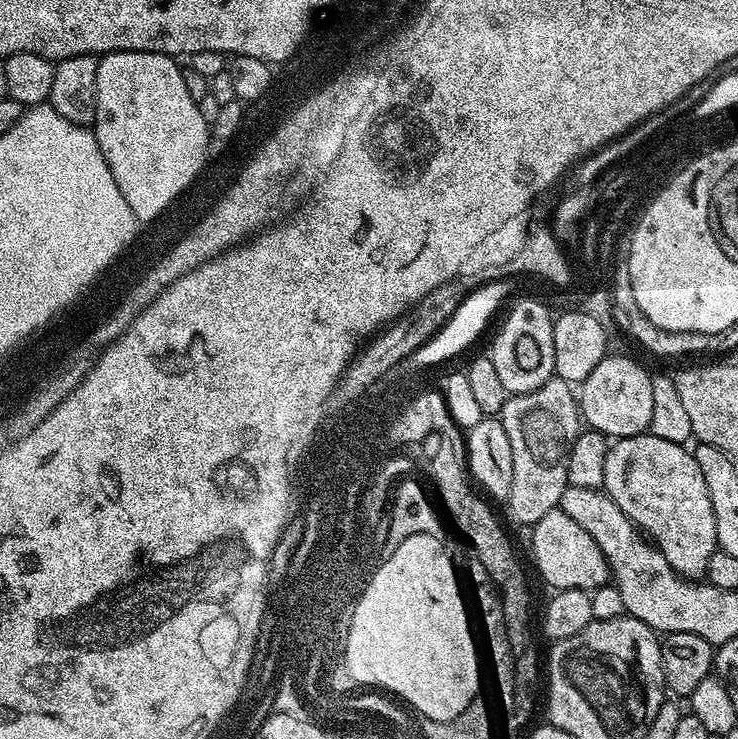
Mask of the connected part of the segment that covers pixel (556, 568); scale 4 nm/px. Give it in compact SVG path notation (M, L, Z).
M559 510L546 514L531 529L532 556L536 559L536 568L540 576L549 584L549 589L583 588L595 590L603 584L609 583L610 569L598 542L574 522L574 518L566 518L566 514Z

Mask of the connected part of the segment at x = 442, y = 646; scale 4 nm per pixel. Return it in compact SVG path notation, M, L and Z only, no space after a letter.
M416 533L412 537L406 537L405 540L395 545L395 547L380 560L375 572L369 577L364 591L356 598L355 605L352 609L352 619L347 621L347 628L352 631L352 636L349 640L349 663L351 664L353 676L359 676L361 682L387 684L397 692L404 693L404 696L408 698L407 707L412 710L417 708L428 722L449 721L462 714L471 700L480 692L482 681L482 667L470 657L471 649L475 648L478 644L468 642L469 638L474 635L474 632L473 629L464 622L466 616L464 612L461 612L459 602L454 602L449 599L445 604L438 605L438 594L440 592L438 582L440 580L441 583L444 573L444 564L441 563L438 558L436 550L439 538L440 536L436 534L427 535L424 533Z

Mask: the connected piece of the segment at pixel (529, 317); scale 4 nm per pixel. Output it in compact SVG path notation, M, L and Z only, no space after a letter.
M520 300L508 312L508 321L500 328L500 333L492 340L490 355L498 369L502 386L510 394L533 392L547 380L553 379L554 366L554 317L548 308L540 307L540 300Z

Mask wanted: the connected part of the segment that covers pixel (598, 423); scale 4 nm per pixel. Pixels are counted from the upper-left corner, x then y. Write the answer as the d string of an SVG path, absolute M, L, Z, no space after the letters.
M609 354L584 379L578 388L578 407L583 423L605 438L639 436L650 429L650 414L654 414L654 398L650 391L653 373L647 372L628 356Z

